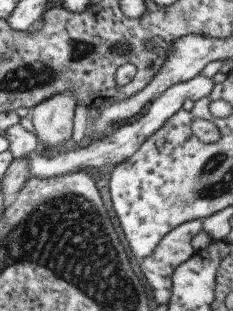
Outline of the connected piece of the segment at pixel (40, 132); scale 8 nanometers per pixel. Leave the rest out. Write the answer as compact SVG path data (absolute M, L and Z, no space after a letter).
M72 89L47 98L30 108L37 139L52 150L67 147L72 139L76 97Z

